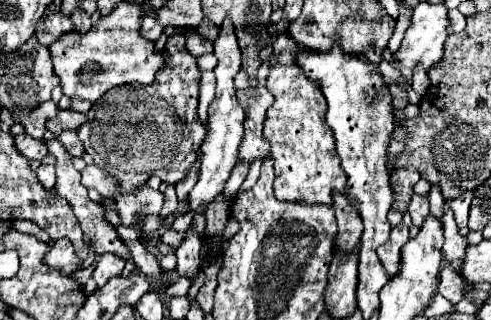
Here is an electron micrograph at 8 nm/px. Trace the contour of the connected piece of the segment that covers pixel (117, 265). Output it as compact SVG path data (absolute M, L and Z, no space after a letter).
M115 254L101 256L95 266L95 272L93 272L93 280L97 282L97 288L103 288L115 276L121 276L123 268L125 268L125 262L121 258L117 258Z

